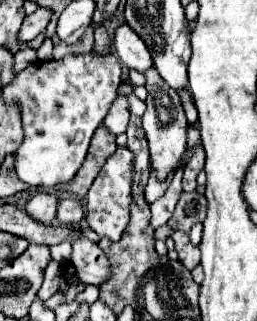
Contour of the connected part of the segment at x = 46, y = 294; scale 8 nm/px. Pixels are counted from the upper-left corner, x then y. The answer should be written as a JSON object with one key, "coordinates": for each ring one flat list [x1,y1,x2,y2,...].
{"coordinates":[[50,260,48,268,46,268,46,274,44,274,42,288,40,288,40,292,38,292,38,298,46,300,46,298,50,298,50,296,58,290,58,284,60,284,58,274,60,274,60,264,58,264,56,260]]}

